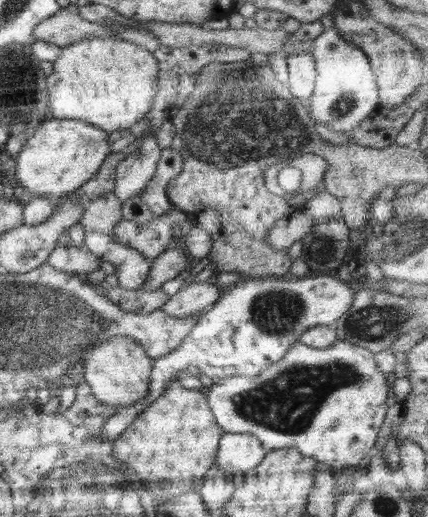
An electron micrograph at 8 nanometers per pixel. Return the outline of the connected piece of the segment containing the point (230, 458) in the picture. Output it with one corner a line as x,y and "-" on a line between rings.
225,433
221,435
214,460
223,472
247,472
255,468
266,455
267,450
256,436
249,433

